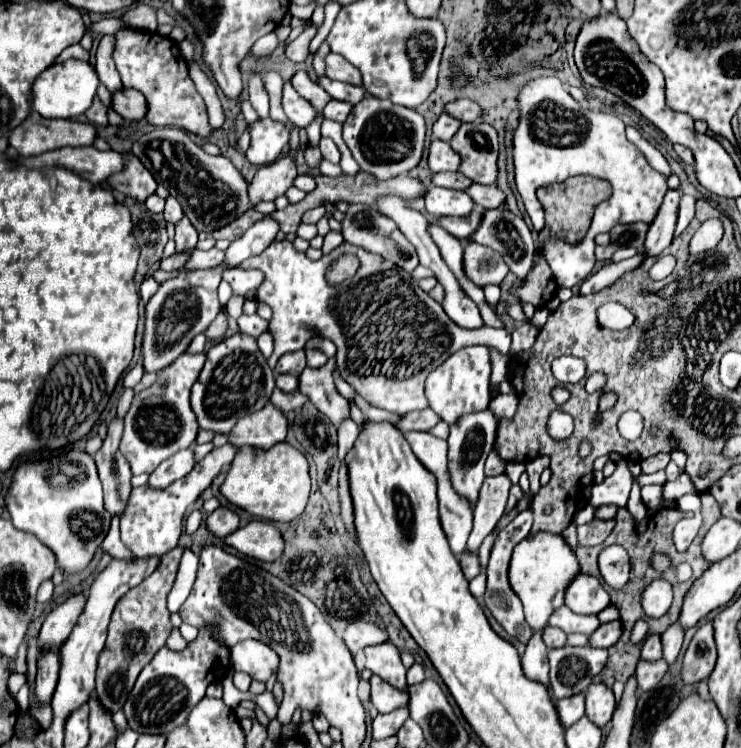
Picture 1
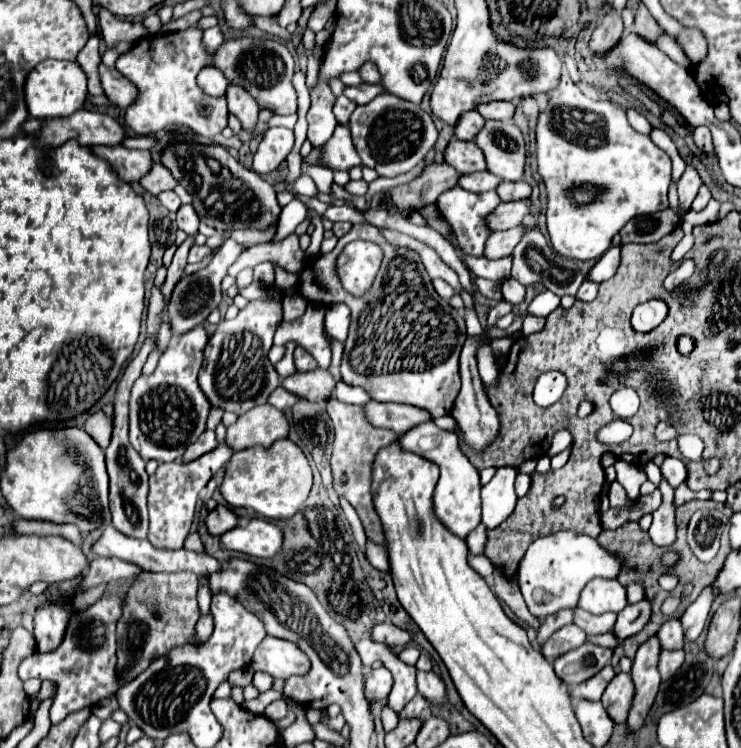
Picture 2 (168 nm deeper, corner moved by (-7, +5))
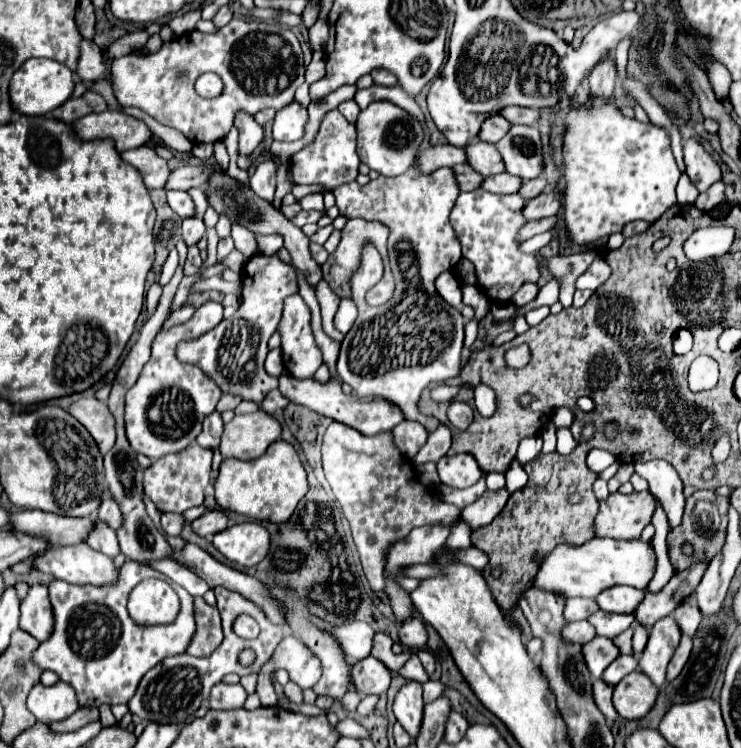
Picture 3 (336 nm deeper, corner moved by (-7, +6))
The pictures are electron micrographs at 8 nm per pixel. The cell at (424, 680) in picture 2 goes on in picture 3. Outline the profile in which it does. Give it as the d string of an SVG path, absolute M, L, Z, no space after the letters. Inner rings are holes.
M416 652L410 654L408 662L400 668L400 674L402 674L404 678L408 678L408 680L416 680L416 682L426 682L426 680L428 680L428 674L424 672L422 662L420 662L420 658L418 658Z

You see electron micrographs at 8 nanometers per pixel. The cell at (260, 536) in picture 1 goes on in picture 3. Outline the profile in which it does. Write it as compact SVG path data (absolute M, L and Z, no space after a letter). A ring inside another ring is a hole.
M244 522L218 532L212 544L230 562L250 568L262 562L264 556L268 554L270 534L262 524Z

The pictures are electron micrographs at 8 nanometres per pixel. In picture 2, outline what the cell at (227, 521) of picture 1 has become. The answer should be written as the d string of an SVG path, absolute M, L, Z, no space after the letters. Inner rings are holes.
M218 505L206 517L206 529L210 535L224 535L226 531L234 529L236 525L238 525L238 517L228 505Z

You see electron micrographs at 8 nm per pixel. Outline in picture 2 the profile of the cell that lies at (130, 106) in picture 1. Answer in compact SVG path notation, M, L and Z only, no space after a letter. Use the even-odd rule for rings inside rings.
M100 65L100 79L102 79L102 87L106 97L126 109L136 101L136 87L134 83L128 83L128 79L124 79L124 75L120 75L116 69L106 69L104 65Z

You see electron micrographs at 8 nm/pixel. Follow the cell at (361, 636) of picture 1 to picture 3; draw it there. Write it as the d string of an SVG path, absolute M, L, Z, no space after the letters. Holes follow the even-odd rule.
M420 616L404 622L398 634L400 634L400 642L408 650L412 650L412 648L424 648L426 642L428 642L428 626L426 626L426 622Z

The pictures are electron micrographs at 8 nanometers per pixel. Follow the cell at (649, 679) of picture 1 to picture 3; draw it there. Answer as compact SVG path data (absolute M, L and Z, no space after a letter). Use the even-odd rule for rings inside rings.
M682 636L680 646L678 646L676 654L672 656L672 660L670 660L670 664L668 664L668 672L666 672L666 680L668 680L668 682L674 680L674 678L682 672L684 664L686 664L688 658L690 658L690 652L692 652L692 638Z

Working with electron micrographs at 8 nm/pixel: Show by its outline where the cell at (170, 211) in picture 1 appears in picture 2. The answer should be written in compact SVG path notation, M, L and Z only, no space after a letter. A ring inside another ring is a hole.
M180 205L180 211L176 211L176 223L182 231L190 235L198 233L198 215L192 205Z

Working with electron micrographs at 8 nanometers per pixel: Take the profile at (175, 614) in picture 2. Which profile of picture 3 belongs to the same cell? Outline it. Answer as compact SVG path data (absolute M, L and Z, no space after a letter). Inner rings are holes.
M204 598L196 600L196 634L192 638L192 644L188 648L190 656L208 656L212 654L218 644L222 642L222 626L220 626L220 614L216 606L208 606Z

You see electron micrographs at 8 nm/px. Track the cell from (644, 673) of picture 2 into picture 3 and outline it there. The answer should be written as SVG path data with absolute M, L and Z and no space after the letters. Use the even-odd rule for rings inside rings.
M664 616L660 618L652 628L650 628L650 638L648 644L642 652L640 658L640 668L644 674L650 676L650 680L656 686L664 684L666 678L666 666L676 650L676 646L680 644L680 626L672 616Z

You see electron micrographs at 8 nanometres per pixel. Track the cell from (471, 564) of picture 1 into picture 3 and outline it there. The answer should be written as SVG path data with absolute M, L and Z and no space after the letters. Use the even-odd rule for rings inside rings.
M506 488L496 490L496 494L492 494L492 490L486 490L476 502L468 504L462 510L462 518L472 526L472 530L486 526L492 522L492 518L496 518L502 512L508 496L510 496L510 492Z

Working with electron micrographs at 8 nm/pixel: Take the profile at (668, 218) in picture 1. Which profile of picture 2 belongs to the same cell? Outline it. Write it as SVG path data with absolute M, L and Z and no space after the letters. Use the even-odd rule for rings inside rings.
M686 167L684 175L678 181L678 205L680 205L680 209L686 209L686 211L690 209L700 185L702 185L702 179L698 177L698 173L692 167Z

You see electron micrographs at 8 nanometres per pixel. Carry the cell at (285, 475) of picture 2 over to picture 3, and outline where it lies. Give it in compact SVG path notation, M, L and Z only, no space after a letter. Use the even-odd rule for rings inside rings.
M276 440L258 460L242 462L226 458L220 464L220 474L216 478L214 488L216 488L216 502L222 510L232 510L236 514L244 514L254 520L286 522L292 516L298 502L306 496L308 482L294 446L284 440Z

